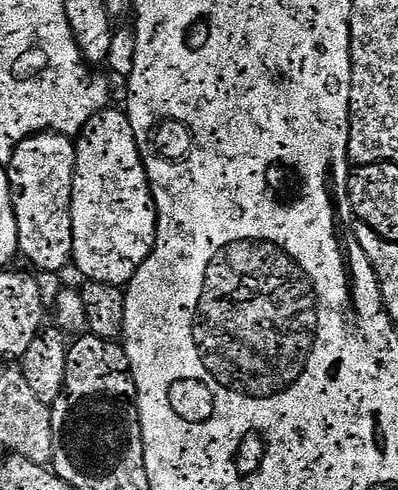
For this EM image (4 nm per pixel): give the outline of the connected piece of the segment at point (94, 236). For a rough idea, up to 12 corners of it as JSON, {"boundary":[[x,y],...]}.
{"boundary":[[126,112],[77,138],[71,255],[123,287],[159,216]]}

